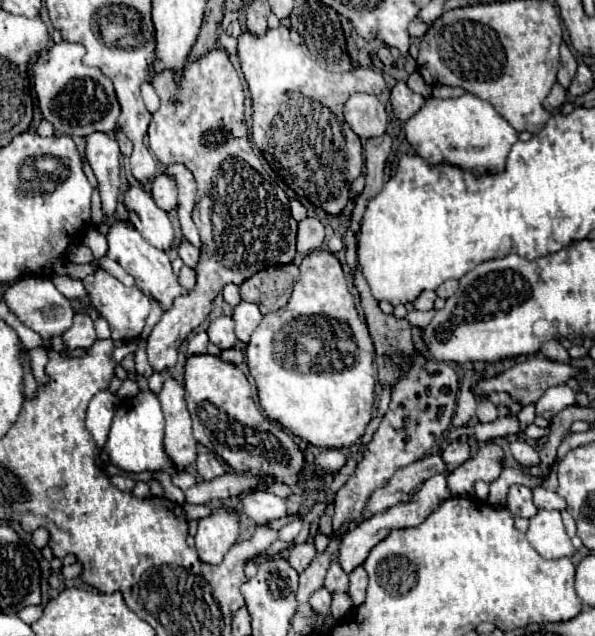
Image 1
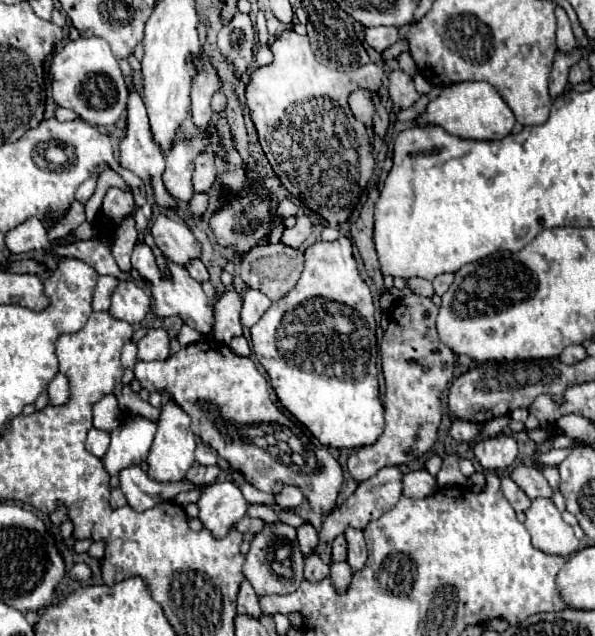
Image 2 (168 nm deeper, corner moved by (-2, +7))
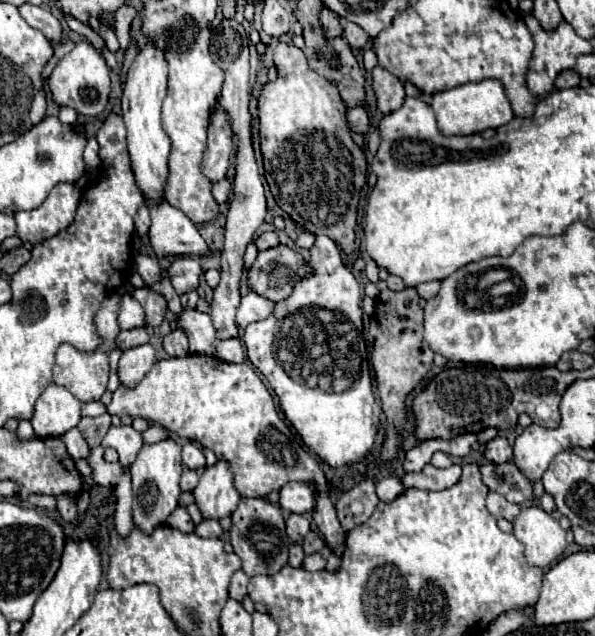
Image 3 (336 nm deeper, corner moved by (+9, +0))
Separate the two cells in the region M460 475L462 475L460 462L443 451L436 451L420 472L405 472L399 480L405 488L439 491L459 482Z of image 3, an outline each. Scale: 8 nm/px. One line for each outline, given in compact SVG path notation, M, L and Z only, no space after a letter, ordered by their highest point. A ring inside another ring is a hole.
M436 451L429 463L438 468L449 468L456 463L456 460L443 451Z
M458 461L449 468L438 468L428 463L420 472L405 472L399 480L405 488L439 491L459 482L460 475L462 475L462 469Z

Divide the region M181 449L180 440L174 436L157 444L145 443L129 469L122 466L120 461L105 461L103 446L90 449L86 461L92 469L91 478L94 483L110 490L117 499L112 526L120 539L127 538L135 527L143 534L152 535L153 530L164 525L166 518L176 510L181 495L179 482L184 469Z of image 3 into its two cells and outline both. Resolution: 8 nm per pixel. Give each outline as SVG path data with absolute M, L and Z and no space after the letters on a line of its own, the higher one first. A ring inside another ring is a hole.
M178 438L162 440L157 444L144 444L138 457L129 467L133 490L132 521L143 534L152 535L157 526L164 525L166 518L178 507L181 475L184 465L181 458L182 445Z
M101 445L90 449L86 461L92 469L91 478L94 483L105 486L117 499L112 526L115 527L120 539L125 539L135 528L132 521L131 474L120 461L114 463L105 461L104 452L105 449Z

